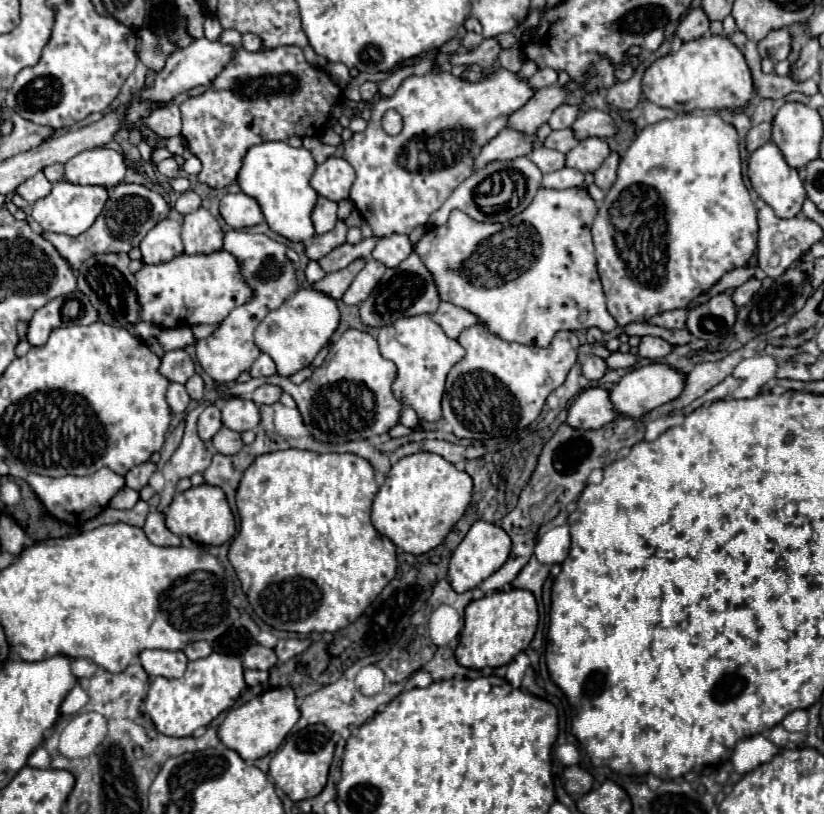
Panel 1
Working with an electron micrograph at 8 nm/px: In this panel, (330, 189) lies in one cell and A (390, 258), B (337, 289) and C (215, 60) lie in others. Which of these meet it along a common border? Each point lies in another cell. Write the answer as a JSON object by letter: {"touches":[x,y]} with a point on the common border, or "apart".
{"A":"apart","B":"apart","C":"apart"}

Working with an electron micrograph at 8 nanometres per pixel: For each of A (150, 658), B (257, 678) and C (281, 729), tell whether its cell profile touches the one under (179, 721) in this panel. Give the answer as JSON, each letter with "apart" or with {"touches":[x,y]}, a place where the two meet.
{"A":{"touches":[172,677]},"B":{"touches":[244,680]},"C":{"touches":[229,709]}}

